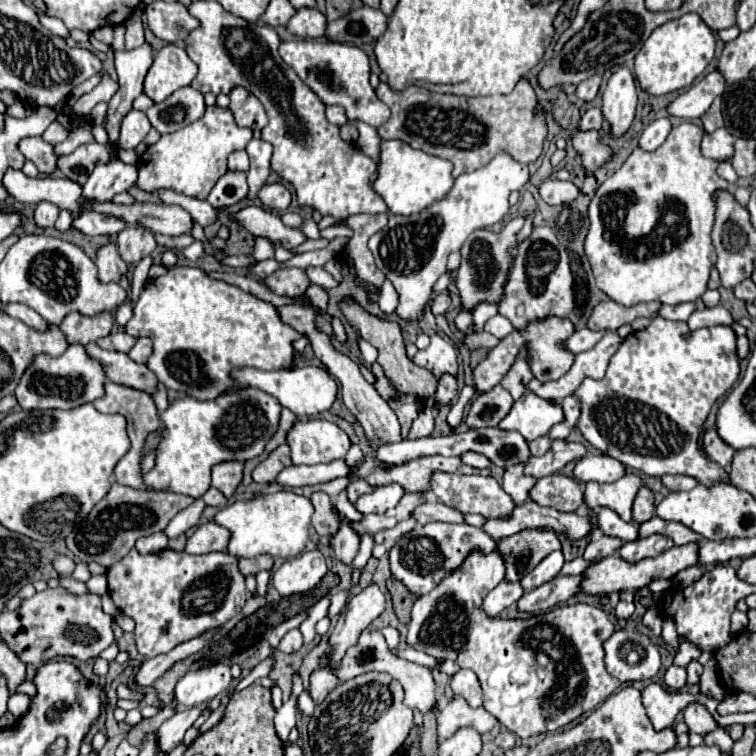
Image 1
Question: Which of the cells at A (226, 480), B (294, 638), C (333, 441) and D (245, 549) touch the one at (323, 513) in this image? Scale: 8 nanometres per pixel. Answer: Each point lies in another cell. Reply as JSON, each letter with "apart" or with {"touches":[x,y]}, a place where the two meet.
{"A":"apart","B":"apart","C":"apart","D":{"touches":[312,513]}}

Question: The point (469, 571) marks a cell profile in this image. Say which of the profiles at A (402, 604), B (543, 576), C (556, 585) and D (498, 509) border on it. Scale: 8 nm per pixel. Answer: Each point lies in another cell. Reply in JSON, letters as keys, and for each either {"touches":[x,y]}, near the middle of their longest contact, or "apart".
{"A":{"touches":[410,611]},"B":"apart","C":{"touches":[542,612]},"D":"apart"}

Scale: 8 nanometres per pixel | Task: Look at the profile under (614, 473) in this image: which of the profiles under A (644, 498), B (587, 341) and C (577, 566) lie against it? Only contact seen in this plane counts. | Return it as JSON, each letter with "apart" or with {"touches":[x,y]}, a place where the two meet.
{"A":"apart","B":"apart","C":"apart"}

